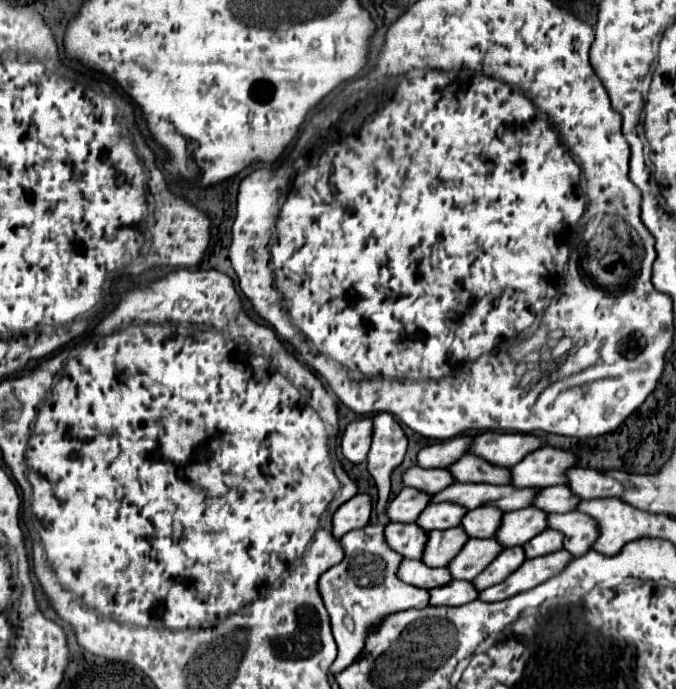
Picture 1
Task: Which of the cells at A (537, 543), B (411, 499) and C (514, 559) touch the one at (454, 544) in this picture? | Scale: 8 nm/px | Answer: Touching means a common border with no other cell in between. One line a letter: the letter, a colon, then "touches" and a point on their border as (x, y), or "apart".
A: apart
B: apart
C: apart

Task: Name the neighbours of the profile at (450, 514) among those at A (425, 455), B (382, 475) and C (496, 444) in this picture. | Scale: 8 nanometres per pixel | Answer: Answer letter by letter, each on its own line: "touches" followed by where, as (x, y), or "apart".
A: apart
B: apart
C: apart

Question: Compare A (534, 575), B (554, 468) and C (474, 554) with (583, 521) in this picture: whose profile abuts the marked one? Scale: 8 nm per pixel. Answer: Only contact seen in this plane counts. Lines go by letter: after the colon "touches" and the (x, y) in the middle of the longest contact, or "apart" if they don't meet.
A: touches (568, 552)
B: apart
C: apart

